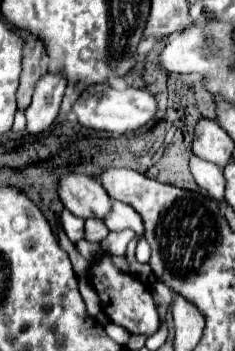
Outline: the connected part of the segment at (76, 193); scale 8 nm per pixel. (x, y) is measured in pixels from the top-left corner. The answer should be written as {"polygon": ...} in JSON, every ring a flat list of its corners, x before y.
{"polygon":[[64,174,58,180,60,202,80,218,104,218,110,210,110,196,106,190,86,174]]}

